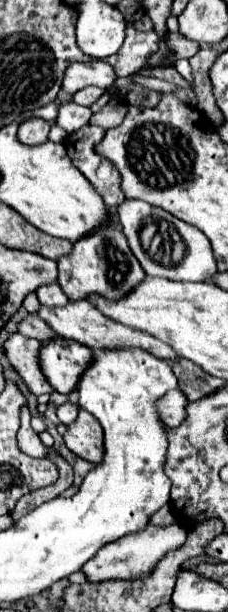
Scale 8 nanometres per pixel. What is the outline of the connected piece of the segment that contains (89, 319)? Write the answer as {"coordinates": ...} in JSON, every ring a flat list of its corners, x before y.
{"coordinates":[[69,301,65,307,45,307,41,305,39,309,39,317,61,337,65,339,73,339,81,345,87,345,91,349,127,349,127,347,137,347,137,349,145,349,147,353,153,353,153,357,163,359,163,361,179,361,179,355,165,345,163,341,153,339,149,333,125,327,109,317,105,317,93,303,89,301]]}

